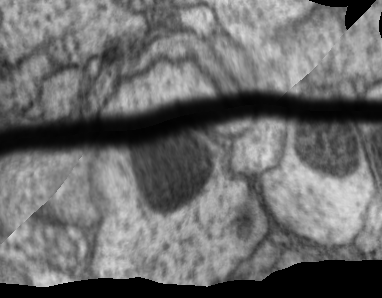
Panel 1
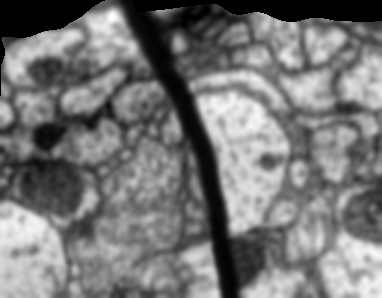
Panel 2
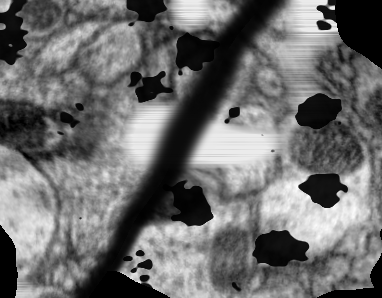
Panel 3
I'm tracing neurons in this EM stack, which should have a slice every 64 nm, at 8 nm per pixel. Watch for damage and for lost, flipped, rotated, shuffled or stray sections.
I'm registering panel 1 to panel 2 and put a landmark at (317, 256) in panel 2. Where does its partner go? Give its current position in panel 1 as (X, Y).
(260, 171)

